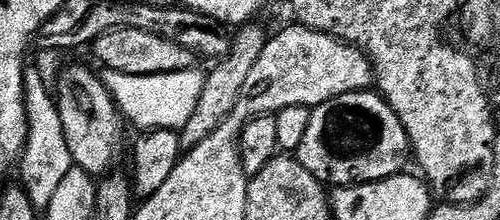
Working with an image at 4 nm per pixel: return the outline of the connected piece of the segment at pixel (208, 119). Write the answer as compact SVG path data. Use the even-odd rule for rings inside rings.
M259 22L242 25L234 33L231 52L214 65L216 68L211 73L209 71L206 73L201 98L197 102L197 110L189 114L189 122L185 122L185 126L181 129L184 149L196 148L201 142L205 142L205 138L209 138L209 134L213 134L213 130L217 130L217 126L221 126L221 122L229 118L233 106L237 106L241 98L241 90L248 81L257 58L261 58L261 50L265 50L268 39L269 32L266 32Z

